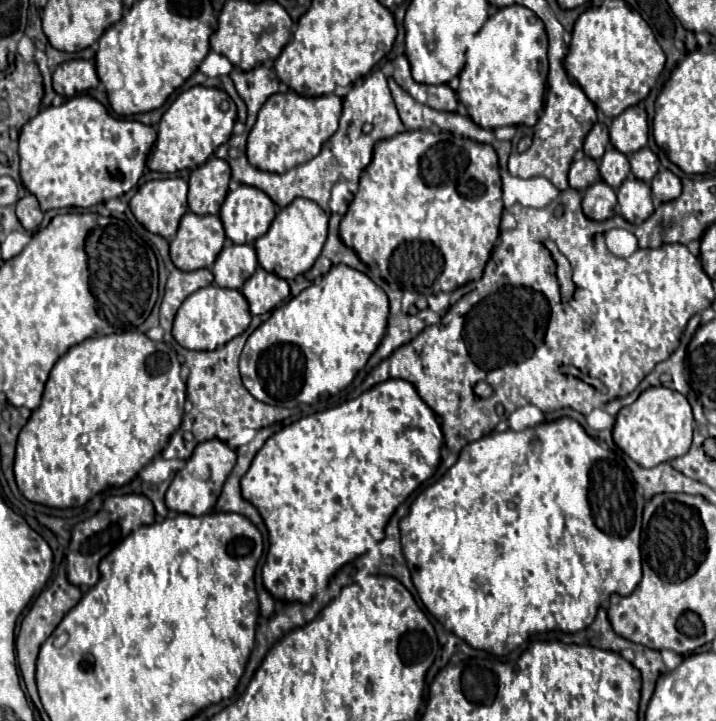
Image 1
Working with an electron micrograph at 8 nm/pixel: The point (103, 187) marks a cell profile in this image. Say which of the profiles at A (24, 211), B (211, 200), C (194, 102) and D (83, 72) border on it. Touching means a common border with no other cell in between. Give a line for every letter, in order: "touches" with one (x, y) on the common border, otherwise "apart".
A: touches (37, 201)
B: apart
C: touches (151, 148)
D: touches (75, 95)

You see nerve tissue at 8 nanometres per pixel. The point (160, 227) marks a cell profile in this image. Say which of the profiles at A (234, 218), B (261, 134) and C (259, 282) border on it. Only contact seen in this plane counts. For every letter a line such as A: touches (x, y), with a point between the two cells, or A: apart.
A: apart
B: apart
C: apart

